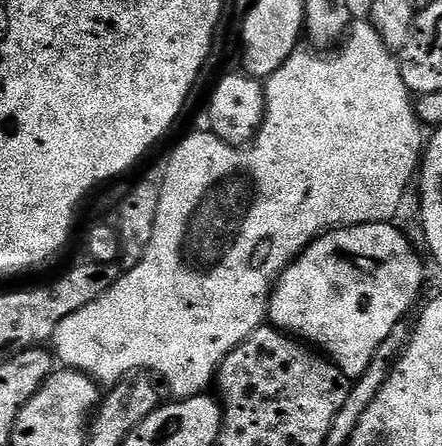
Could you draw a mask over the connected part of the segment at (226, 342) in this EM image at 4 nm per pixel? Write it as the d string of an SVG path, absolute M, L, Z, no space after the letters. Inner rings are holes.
M368 21L353 22L342 45L327 53L316 49L307 50L297 49L284 62L282 69L268 76L264 83L266 113L260 130L251 143L246 143L243 147L232 147L212 134L211 130L203 129L204 131L186 136L173 149L172 156L164 167L164 179L159 180L160 200L158 217L154 221L154 237L150 237L150 245L142 261L127 268L115 285L102 293L102 297L98 297L98 301L90 301L90 305L78 309L78 313L70 313L70 317L66 317L66 321L62 321L52 334L50 343L51 346L56 346L55 358L59 362L61 359L65 368L82 371L101 385L115 385L133 373L151 373L164 387L168 386L168 391L172 394L169 396L173 400L203 395L213 386L216 371L225 357L238 344L246 341L250 333L265 326L268 319L268 300L272 297L272 289L280 272L285 271L315 239L337 227L353 227L359 223L387 223L397 218L395 215L404 203L408 186L411 183L413 186L426 146L426 131L416 113L413 96L402 81L399 58L385 45L376 28Z

